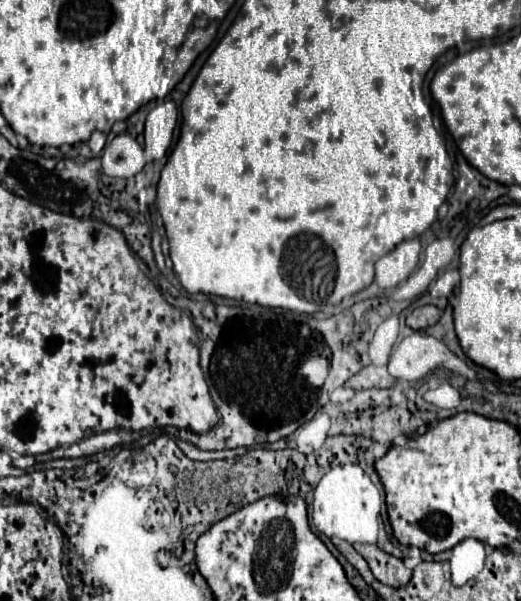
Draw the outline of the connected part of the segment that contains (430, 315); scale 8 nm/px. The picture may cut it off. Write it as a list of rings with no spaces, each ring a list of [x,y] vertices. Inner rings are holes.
[[[424,305],[424,307],[416,307],[408,317],[406,317],[406,325],[412,327],[414,331],[426,329],[430,325],[434,325],[440,319],[440,309],[434,305]]]

